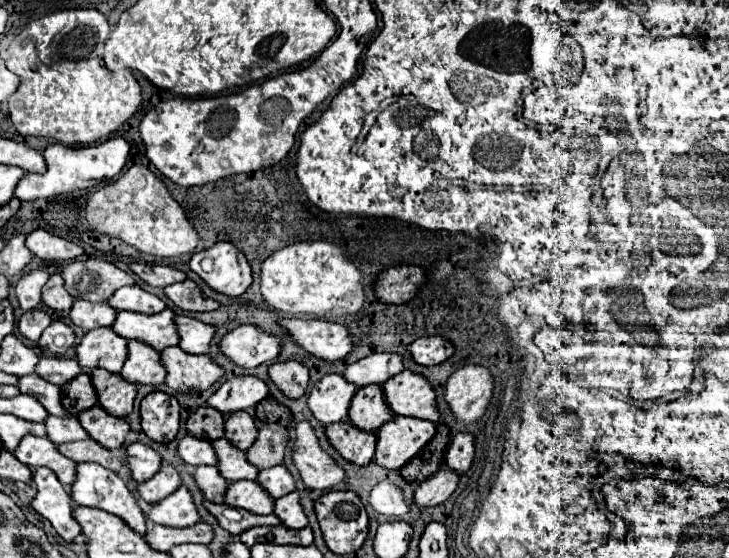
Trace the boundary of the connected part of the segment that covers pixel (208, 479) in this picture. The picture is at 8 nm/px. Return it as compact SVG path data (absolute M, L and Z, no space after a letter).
M198 466L194 472L194 480L196 484L202 488L202 492L206 494L208 500L212 502L224 502L226 498L226 486L230 482L226 482L222 478L222 474L218 474L216 466Z

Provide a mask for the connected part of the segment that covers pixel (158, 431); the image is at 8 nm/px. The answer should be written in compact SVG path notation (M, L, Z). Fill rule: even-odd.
M152 392L142 400L140 406L142 428L148 438L156 442L172 442L180 428L180 404L166 392ZM164 400L170 400L172 408L166 410Z

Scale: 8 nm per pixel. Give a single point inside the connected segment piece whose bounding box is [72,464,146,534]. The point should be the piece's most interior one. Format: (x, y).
(94, 486)

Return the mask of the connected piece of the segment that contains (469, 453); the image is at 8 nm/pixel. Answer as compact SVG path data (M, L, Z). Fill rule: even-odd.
M458 432L452 438L444 460L446 460L448 468L462 474L472 466L474 454L476 454L476 438L470 432Z

